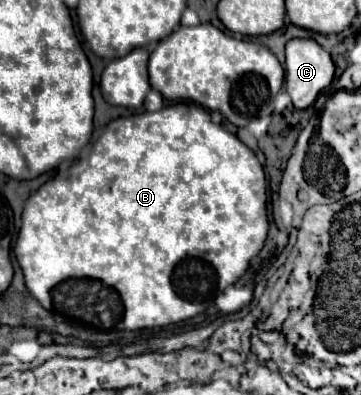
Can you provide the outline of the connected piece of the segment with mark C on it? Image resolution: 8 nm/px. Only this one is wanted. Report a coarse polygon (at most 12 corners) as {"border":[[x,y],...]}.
{"border":[[313,39],[285,45],[285,89],[297,109],[331,85],[335,65]]}

